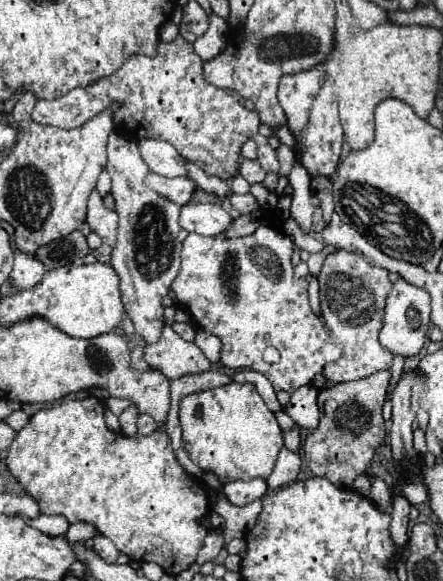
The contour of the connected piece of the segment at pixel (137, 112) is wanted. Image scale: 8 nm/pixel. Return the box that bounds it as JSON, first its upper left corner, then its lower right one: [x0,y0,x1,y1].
[32,36,260,180]

